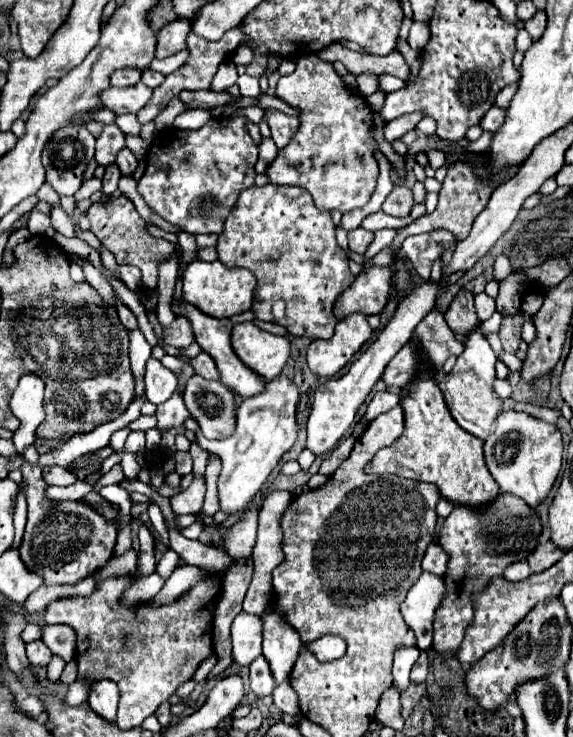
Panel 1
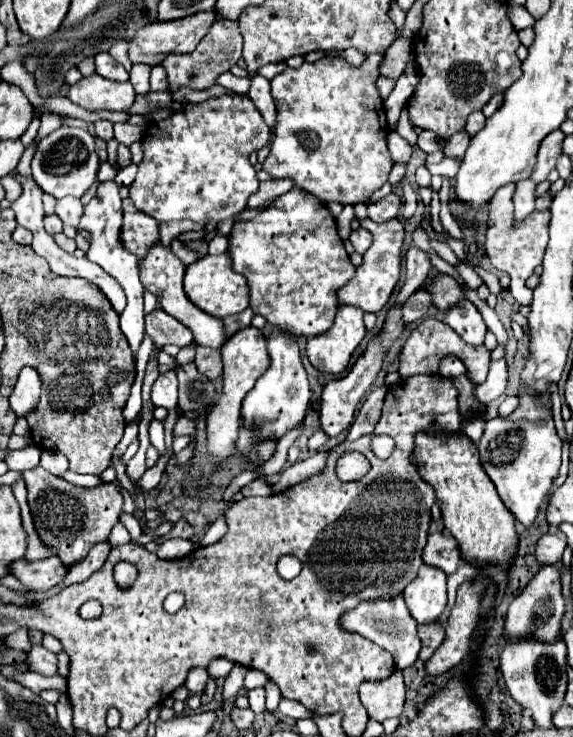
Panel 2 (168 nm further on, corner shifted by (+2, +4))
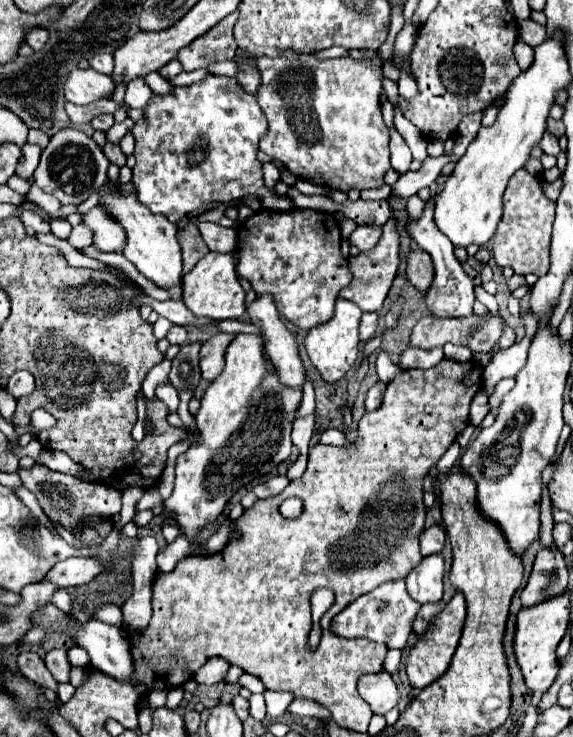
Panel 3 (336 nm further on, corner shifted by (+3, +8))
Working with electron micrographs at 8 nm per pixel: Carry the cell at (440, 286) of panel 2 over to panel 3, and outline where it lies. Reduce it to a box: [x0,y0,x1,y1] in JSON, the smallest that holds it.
[406,248,434,292]

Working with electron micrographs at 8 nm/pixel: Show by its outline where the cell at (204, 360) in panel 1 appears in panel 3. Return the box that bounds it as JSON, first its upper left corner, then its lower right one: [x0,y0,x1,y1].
[200,332,234,382]

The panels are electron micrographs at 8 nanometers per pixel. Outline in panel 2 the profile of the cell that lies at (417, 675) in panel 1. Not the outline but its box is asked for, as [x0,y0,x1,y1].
[419,622,445,662]

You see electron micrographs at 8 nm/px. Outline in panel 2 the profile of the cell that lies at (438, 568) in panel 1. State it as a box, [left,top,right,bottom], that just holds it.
[423,532,463,576]

